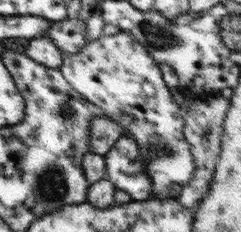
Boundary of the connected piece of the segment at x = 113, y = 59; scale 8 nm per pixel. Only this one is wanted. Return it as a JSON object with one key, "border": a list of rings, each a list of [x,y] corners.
{"border":[[[125,32],[107,36],[101,35],[92,40],[78,53],[63,53],[63,63],[59,68],[71,81],[71,86],[84,99],[103,108],[103,115],[123,127],[123,137],[133,139],[139,155],[149,161],[154,198],[169,198],[171,185],[186,185],[195,175],[195,157],[191,145],[185,138],[188,107],[179,103],[164,81],[160,63],[152,59],[151,53]]]}

